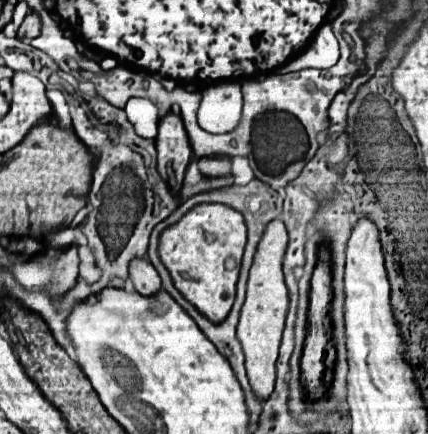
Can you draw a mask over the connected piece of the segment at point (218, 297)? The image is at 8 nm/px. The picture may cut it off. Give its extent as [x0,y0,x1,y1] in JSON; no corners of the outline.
[159,204,247,322]

